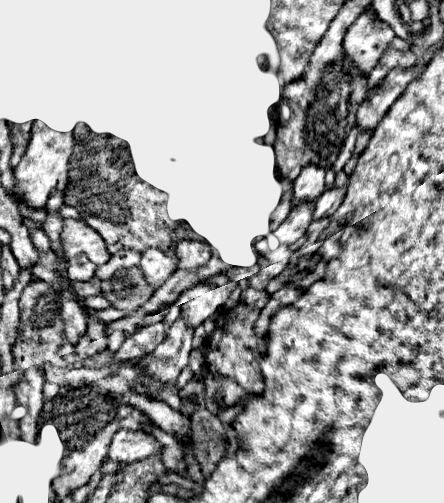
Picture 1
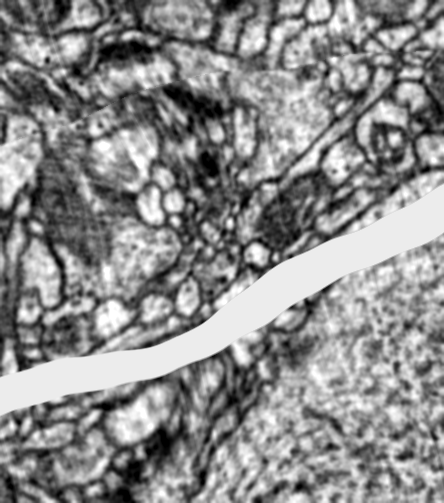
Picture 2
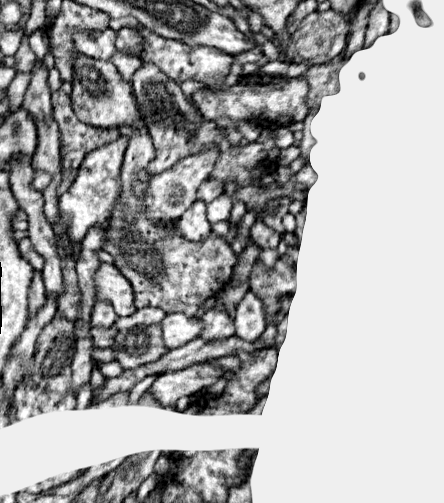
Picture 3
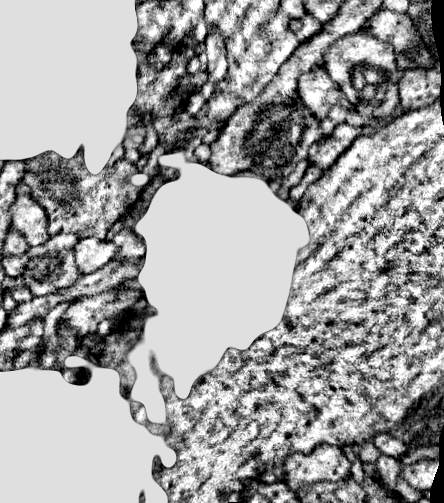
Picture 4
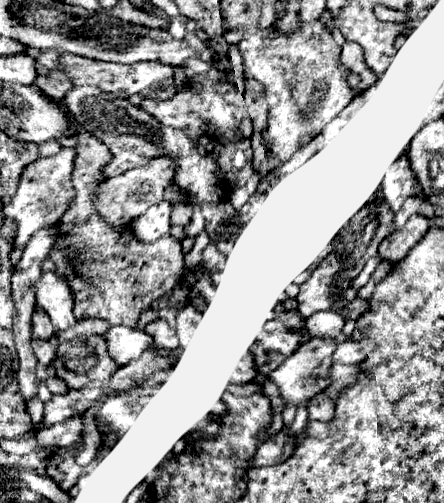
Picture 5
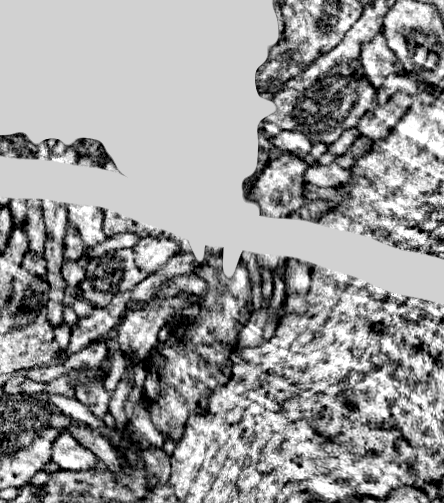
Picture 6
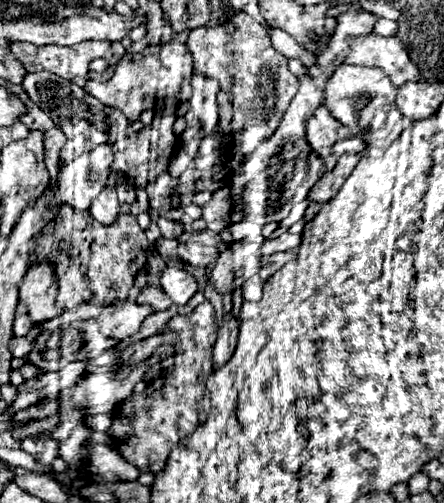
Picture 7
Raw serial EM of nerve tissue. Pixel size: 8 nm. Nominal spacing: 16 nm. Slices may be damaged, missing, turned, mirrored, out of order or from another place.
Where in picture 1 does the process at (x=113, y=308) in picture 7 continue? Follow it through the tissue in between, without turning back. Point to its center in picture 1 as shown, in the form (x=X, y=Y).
(x=157, y=265)

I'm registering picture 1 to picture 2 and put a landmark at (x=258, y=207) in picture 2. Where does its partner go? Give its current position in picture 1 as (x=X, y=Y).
(x=296, y=122)

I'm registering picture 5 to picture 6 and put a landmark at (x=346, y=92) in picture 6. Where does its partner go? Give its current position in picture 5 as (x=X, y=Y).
(x=369, y=220)

